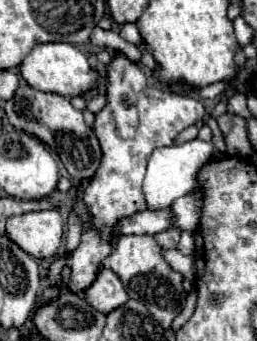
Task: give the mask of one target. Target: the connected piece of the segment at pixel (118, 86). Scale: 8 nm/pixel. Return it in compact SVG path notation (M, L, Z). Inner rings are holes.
M119 53L109 65L109 79L107 79L107 105L95 115L95 133L99 137L103 159L101 165L91 179L89 187L85 189L85 205L93 215L93 227L81 235L79 247L69 257L59 257L49 271L49 283L41 293L37 303L49 303L57 297L59 289L63 287L61 271L65 265L71 267L71 285L69 289L79 293L85 291L97 277L101 261L113 251L111 239L115 237L113 225L129 215L145 211L145 197L141 191L145 165L149 155L163 145L173 145L175 137L197 119L205 115L205 107L201 101L181 95L169 89L155 87L147 81L143 71L129 61L123 53Z

